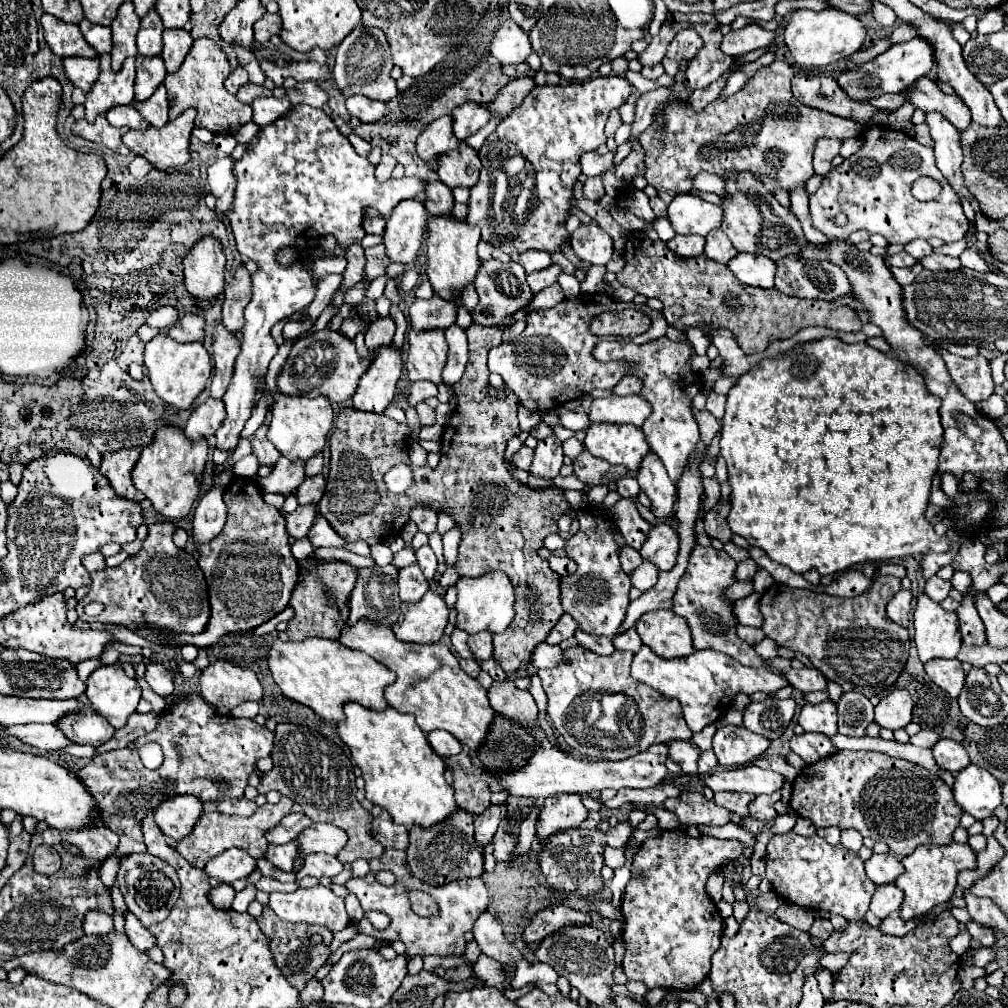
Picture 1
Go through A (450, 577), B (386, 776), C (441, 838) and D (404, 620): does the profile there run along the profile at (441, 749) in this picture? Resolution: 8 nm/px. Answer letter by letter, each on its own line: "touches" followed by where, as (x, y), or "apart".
A: apart
B: touches (431, 749)
C: apart
D: apart

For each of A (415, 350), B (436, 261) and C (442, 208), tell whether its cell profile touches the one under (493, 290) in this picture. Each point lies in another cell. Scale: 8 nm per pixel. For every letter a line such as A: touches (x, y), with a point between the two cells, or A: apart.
A: apart
B: touches (476, 270)
C: apart

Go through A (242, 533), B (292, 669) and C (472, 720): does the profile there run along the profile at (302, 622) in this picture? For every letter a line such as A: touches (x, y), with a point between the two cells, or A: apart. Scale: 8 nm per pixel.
A: touches (293, 587)
B: touches (307, 638)
C: touches (340, 632)

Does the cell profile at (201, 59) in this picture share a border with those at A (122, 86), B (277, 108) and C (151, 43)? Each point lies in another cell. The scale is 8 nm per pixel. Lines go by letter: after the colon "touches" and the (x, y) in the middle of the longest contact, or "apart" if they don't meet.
A: apart
B: touches (252, 112)
C: apart

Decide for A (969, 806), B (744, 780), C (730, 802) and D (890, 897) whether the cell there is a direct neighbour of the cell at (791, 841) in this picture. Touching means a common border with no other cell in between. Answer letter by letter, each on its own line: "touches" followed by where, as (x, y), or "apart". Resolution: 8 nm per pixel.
A: apart
B: apart
C: apart
D: touches (871, 897)

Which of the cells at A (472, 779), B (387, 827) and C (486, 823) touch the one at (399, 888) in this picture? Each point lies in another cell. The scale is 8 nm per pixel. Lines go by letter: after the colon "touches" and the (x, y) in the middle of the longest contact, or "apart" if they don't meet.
A: apart
B: touches (394, 848)
C: apart

